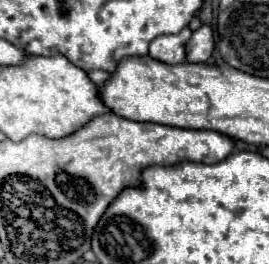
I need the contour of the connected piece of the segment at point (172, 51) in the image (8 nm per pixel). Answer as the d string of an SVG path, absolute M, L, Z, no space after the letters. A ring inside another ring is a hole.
M186 26L180 34L158 36L150 44L150 56L164 64L180 64L186 60L186 44L192 36L192 30Z

